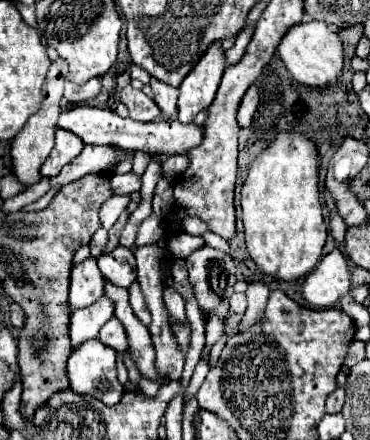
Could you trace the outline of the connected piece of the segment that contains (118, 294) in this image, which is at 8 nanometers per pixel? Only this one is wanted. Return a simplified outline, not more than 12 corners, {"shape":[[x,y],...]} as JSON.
{"shape":[[110,282],[104,294],[128,336],[128,354],[140,376],[166,386],[154,366],[148,326],[130,308],[128,290]]}

